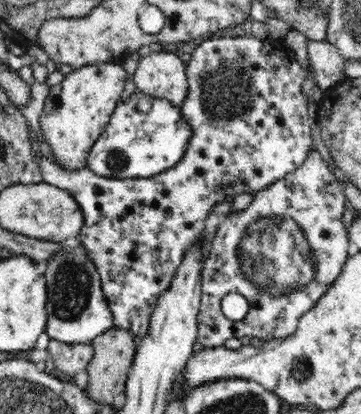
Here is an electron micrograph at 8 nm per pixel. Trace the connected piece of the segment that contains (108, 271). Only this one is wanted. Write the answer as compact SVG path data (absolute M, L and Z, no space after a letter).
M235 36L235 38L215 38L201 42L194 52L191 54L191 60L186 63L188 78L188 95L179 105L183 109L183 113L187 115L189 123L191 123L194 135L192 142L183 159L176 164L175 167L163 172L163 174L152 176L151 179L110 179L97 176L91 169L69 172L62 170L57 163L47 159L47 157L37 154L33 151L33 159L37 163L37 167L41 169L43 180L47 184L56 185L57 188L65 188L77 201L79 201L80 209L84 213L84 223L80 230L79 241L83 241L83 245L87 247L89 255L93 257L96 268L101 274L101 285L104 289L105 298L113 315L113 324L117 328L131 329L135 333L135 340L139 341L149 328L150 313L153 312L154 305L157 304L158 294L165 292L171 282L181 261L182 254L186 248L199 236L205 228L205 220L212 213L213 206L216 202L231 202L235 196L239 194L254 194L273 184L274 181L281 180L290 172L297 170L308 158L313 146L311 137L311 122L309 122L309 98L303 93L301 86L309 73L289 51L285 51L282 44L278 44L276 40L268 38L266 40L258 40L251 36Z

